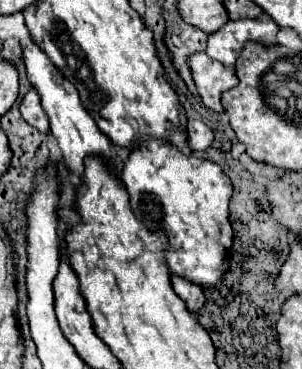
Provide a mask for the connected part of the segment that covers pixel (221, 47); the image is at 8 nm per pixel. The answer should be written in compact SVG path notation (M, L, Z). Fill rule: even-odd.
M259 16L253 20L231 20L221 26L217 32L209 34L207 38L207 54L213 60L219 60L227 68L235 68L235 60L241 54L241 48L247 40L261 40L261 42L277 42L277 24L267 16Z

